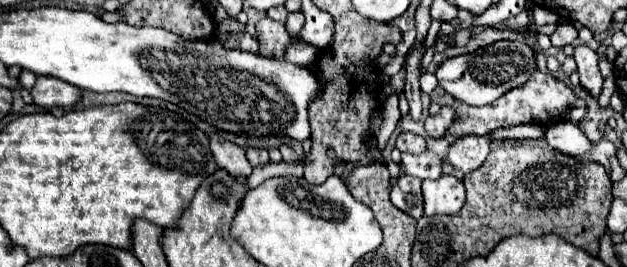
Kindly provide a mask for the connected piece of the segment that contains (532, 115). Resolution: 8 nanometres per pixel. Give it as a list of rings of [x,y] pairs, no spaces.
[[[537,70],[535,76],[531,76],[531,80],[527,84],[513,88],[511,92],[505,92],[493,104],[487,104],[487,106],[481,106],[481,108],[459,104],[459,100],[455,100],[451,94],[443,92],[443,88],[437,88],[431,94],[431,100],[439,102],[439,106],[451,106],[455,110],[455,122],[451,124],[449,134],[461,138],[461,136],[467,136],[467,134],[485,136],[489,130],[505,128],[505,126],[517,126],[517,124],[537,124],[537,126],[559,124],[557,120],[567,118],[571,104],[577,100],[577,96],[565,82],[559,82],[551,74],[543,74],[543,72]]]

